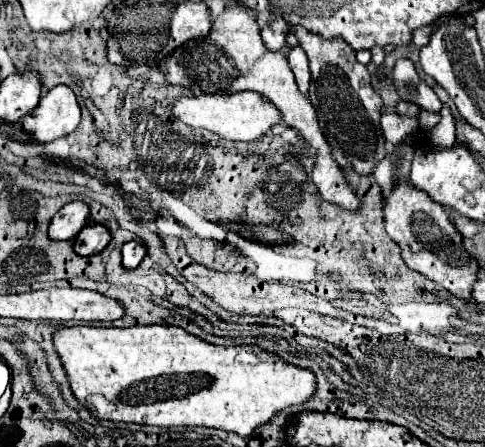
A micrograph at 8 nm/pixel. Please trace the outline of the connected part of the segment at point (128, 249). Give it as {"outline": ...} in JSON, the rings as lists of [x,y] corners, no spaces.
{"outline":[[[128,241],[122,245],[122,267],[124,269],[136,269],[144,257],[146,257],[144,245],[140,245],[136,241]]]}

